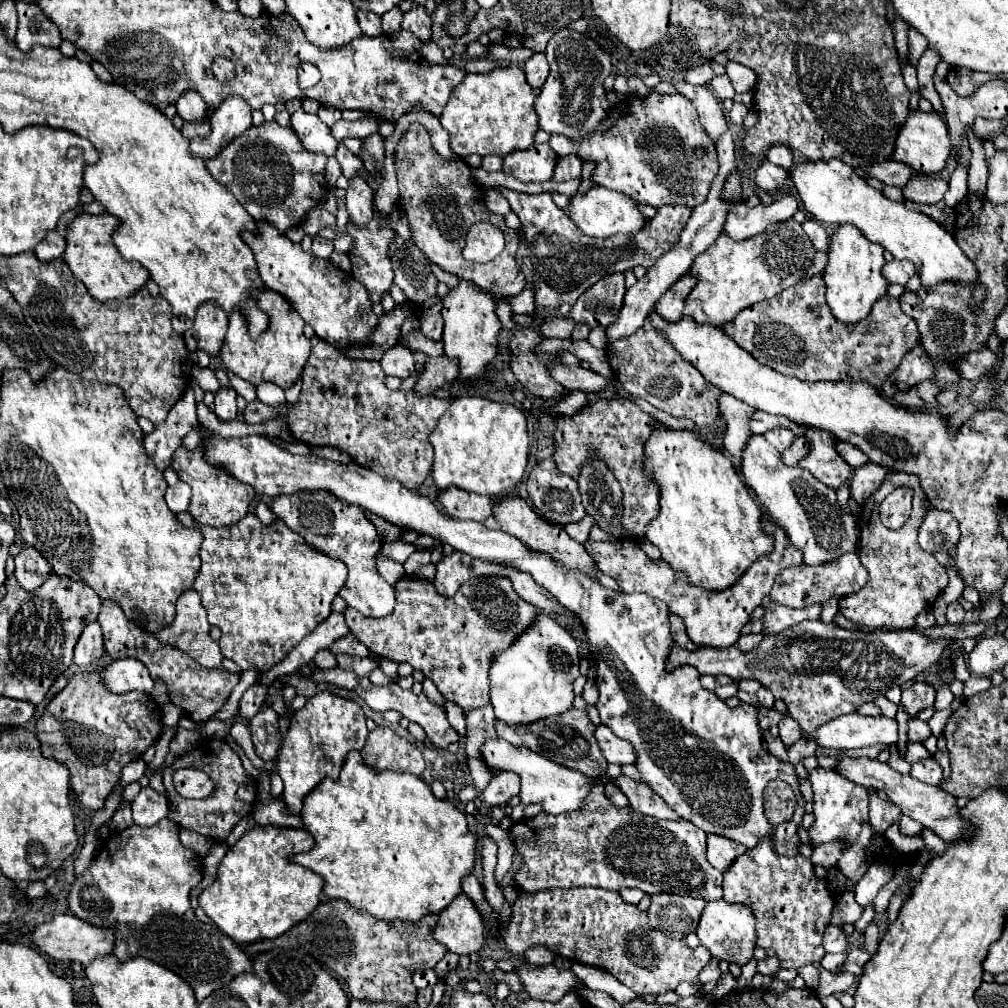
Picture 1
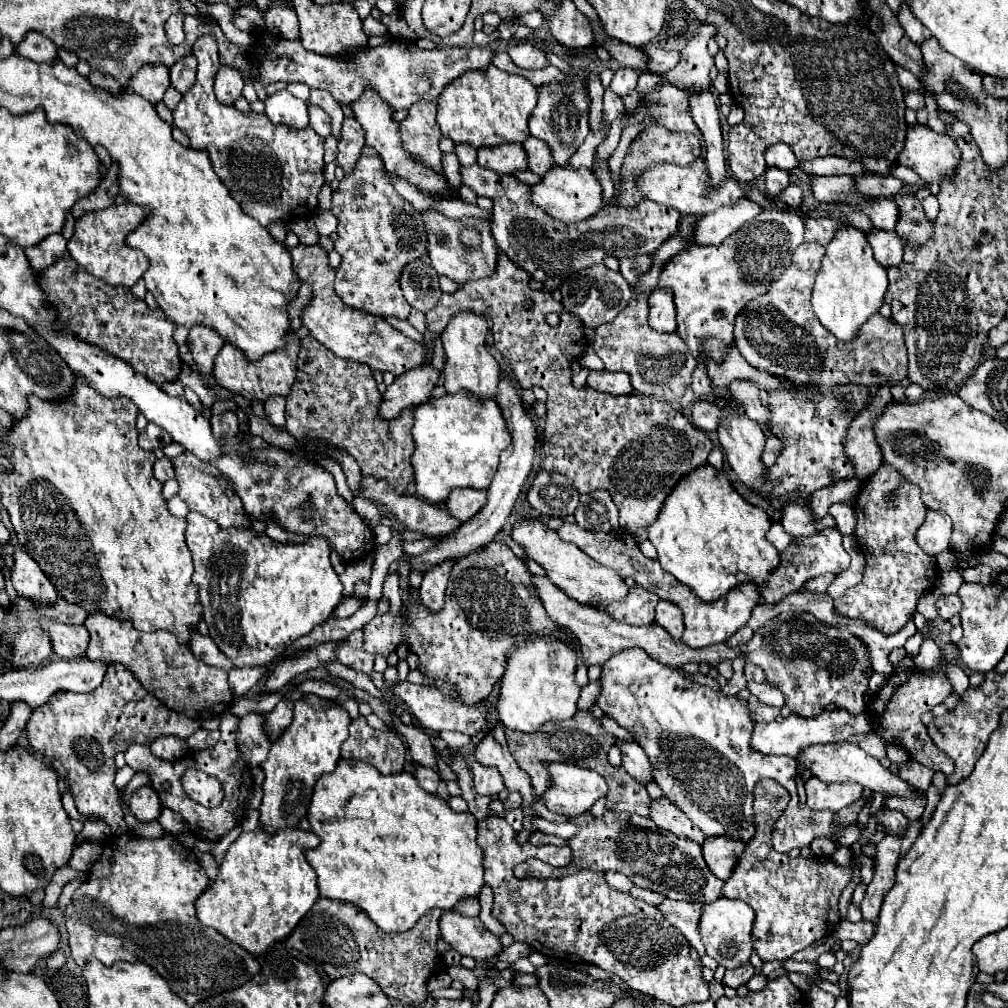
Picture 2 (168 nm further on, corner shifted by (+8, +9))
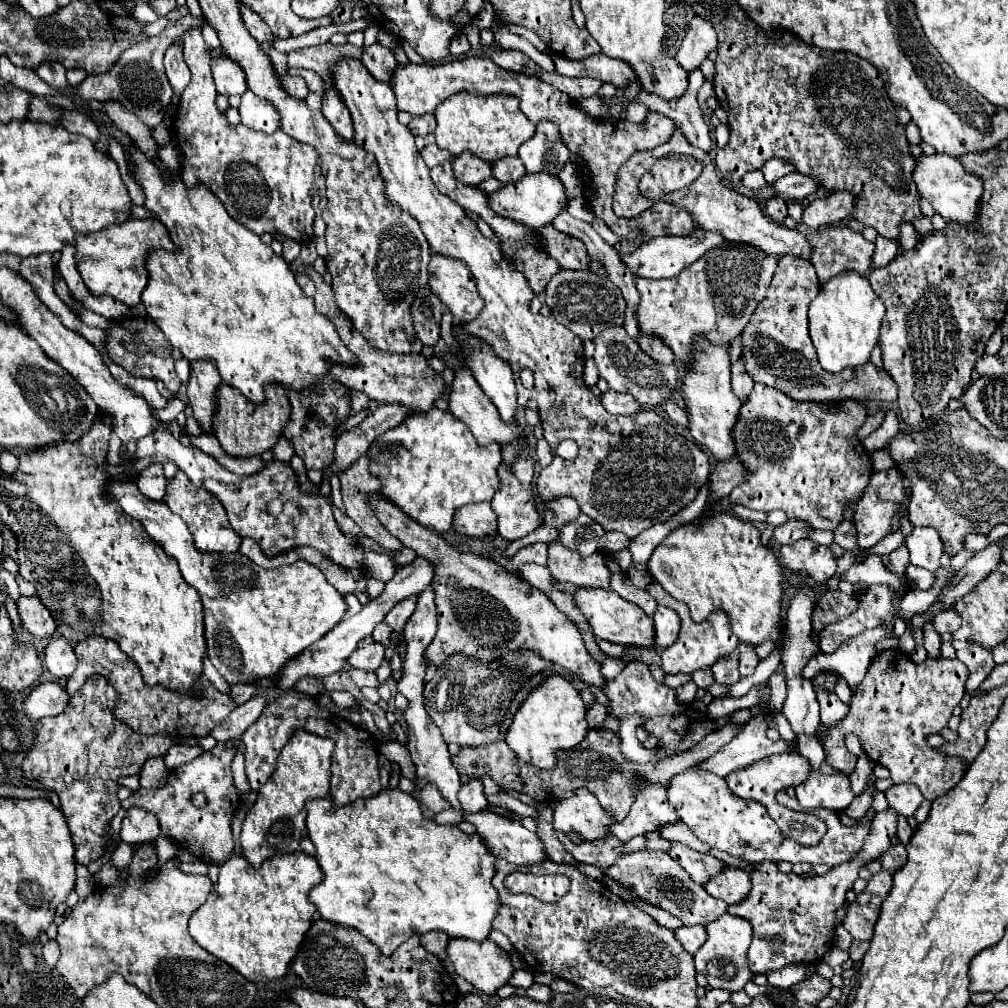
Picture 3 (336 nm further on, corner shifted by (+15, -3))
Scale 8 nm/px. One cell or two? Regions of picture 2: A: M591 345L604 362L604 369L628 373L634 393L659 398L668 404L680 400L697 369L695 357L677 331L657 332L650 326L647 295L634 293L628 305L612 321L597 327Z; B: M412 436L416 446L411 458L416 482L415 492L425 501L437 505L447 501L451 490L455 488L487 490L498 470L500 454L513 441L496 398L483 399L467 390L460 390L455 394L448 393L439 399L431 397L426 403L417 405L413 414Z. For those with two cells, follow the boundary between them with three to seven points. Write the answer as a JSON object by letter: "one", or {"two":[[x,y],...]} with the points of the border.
{"A":"one","B":"one"}

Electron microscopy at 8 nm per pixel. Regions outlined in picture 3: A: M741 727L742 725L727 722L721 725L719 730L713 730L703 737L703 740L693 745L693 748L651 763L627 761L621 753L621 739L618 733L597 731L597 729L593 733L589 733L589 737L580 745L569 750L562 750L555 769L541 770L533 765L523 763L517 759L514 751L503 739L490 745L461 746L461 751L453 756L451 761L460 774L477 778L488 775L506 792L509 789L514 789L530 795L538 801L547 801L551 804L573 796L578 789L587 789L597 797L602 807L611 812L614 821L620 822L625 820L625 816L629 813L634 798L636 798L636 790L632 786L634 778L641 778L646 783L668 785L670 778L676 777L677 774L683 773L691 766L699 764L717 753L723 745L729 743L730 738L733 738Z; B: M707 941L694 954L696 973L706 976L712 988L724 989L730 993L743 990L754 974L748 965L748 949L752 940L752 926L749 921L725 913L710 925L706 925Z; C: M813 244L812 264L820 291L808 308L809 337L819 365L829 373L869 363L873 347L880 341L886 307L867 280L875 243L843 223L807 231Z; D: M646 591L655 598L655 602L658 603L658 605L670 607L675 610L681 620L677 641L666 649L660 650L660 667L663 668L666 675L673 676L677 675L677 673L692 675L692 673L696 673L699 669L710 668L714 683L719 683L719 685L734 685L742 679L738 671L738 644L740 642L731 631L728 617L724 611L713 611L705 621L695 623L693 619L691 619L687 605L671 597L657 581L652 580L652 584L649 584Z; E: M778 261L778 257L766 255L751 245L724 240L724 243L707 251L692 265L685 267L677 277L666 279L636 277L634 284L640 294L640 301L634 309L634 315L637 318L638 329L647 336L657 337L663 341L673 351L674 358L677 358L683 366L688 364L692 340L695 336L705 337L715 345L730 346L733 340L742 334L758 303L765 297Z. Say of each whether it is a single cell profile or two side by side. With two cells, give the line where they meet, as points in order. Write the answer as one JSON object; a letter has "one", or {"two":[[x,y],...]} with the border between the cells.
{"A":"one","B":"one","C":{"two":[[866,277],[856,271],[845,270],[838,272],[820,284]]},"D":{"two":[[737,649],[735,648],[727,655],[721,656],[710,668]]},"E":"one"}

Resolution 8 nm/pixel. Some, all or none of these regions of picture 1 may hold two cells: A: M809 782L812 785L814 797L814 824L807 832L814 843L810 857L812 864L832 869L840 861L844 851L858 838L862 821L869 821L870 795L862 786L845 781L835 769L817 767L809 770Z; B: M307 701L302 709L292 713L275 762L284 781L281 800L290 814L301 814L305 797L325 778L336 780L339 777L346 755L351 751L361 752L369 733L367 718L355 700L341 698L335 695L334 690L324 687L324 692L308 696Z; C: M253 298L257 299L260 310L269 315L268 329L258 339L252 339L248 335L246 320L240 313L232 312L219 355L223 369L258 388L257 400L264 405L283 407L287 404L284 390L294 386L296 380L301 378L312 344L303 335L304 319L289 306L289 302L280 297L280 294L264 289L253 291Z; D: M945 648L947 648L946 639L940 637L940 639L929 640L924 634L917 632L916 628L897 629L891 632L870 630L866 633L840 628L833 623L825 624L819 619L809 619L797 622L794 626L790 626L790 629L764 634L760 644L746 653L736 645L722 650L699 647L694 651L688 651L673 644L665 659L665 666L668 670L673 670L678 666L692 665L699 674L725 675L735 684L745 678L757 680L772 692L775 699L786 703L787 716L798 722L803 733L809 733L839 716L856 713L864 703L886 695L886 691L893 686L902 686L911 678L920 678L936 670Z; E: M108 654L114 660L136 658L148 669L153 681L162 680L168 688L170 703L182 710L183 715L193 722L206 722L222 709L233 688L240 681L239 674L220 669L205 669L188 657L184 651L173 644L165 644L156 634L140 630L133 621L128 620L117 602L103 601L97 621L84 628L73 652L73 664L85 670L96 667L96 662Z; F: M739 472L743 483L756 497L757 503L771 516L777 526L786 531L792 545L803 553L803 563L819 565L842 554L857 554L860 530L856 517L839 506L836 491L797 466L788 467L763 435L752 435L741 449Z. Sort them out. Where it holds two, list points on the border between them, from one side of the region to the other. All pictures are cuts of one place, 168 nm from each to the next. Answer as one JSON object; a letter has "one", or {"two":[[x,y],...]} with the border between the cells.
{"A":{"two":[[849,844],[845,840],[837,838],[814,845]]},"B":"one","C":{"two":[[257,387],[263,382],[268,382],[284,389]]},"D":"one","E":{"two":[[97,620],[102,633],[102,647],[105,653]]},"F":"one"}

